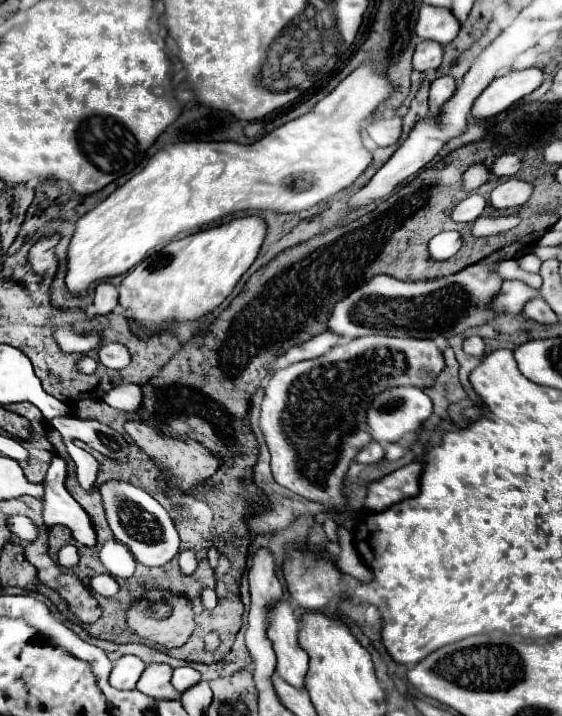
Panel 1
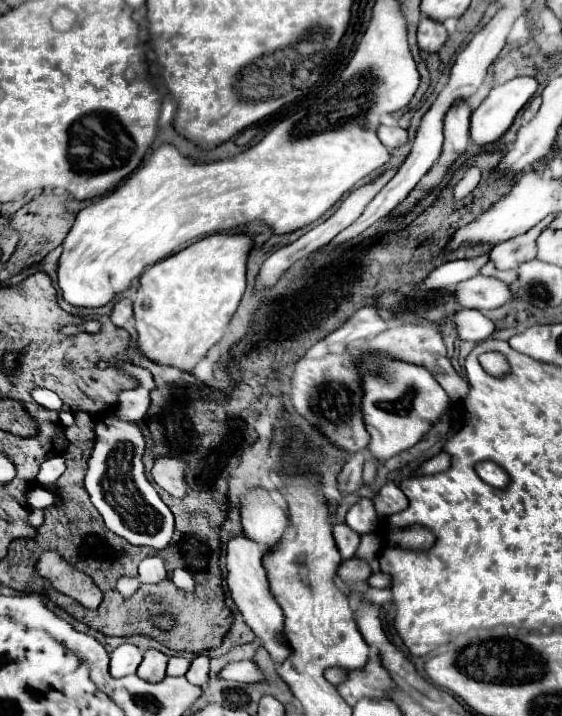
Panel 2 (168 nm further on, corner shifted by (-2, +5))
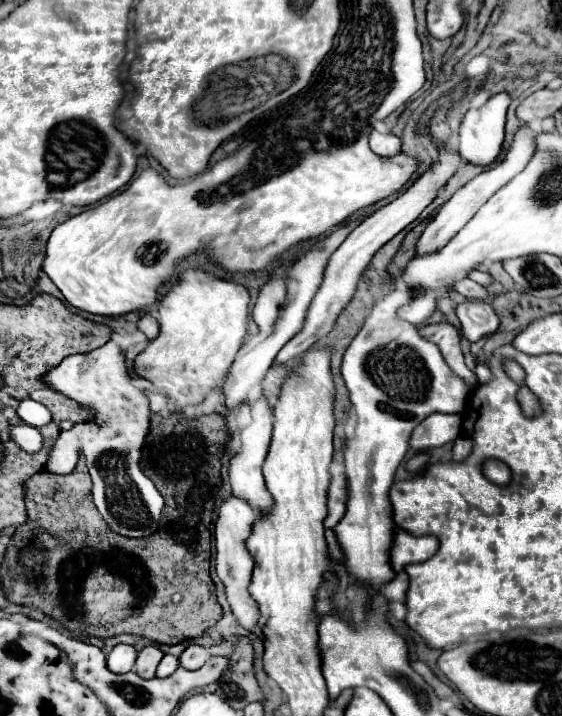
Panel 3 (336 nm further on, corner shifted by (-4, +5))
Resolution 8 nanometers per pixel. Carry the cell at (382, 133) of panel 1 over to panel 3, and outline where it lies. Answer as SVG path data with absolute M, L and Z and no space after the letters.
M374 130L370 134L370 146L380 156L394 156L394 154L398 154L400 152L400 144L402 144L400 138L394 136L394 134L390 134L390 132L382 134L382 132Z

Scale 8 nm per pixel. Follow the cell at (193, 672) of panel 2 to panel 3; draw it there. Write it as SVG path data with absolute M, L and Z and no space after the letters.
M190 644L182 656L180 656L180 666L186 668L186 670L198 670L204 666L204 662L210 658L210 652L204 648L204 646L196 646L196 644Z

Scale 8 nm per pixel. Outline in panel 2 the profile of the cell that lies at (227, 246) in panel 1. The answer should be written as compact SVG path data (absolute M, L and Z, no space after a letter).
M212 234L150 266L140 278L140 288L134 300L134 320L140 352L156 364L192 372L194 366L208 354L208 350L220 342L230 318L240 304L240 298L246 290L246 260L250 248L252 240L246 234Z

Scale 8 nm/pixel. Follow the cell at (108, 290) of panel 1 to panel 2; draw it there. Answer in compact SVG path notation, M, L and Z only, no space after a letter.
M120 300L114 304L114 310L112 310L112 322L116 326L124 326L130 318L132 318L132 302L130 300Z

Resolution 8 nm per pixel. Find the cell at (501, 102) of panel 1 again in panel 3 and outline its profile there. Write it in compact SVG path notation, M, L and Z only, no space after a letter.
M500 92L484 106L468 110L462 120L458 140L458 152L464 160L478 166L488 166L498 158L504 142L506 112L510 102L510 94Z

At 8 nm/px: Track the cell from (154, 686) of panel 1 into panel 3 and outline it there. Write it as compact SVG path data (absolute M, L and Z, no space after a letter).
M150 644L150 646L146 646L146 648L142 648L138 652L138 660L136 660L134 672L138 676L142 676L142 678L154 678L156 676L156 668L158 668L162 658L164 658L164 652L158 646Z

